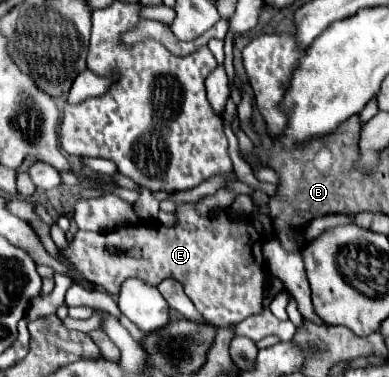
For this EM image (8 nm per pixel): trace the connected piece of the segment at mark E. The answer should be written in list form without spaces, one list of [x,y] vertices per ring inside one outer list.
[[[180,204],[172,226],[150,222],[124,226],[104,234],[78,230],[60,254],[74,264],[88,282],[114,296],[126,278],[138,278],[150,286],[158,286],[162,278],[174,278],[184,286],[186,296],[202,318],[216,326],[238,324],[244,318],[262,312],[262,292],[266,284],[262,236],[252,222],[246,222],[242,216],[240,220],[232,218],[226,210],[204,216],[196,210],[196,204]]]

